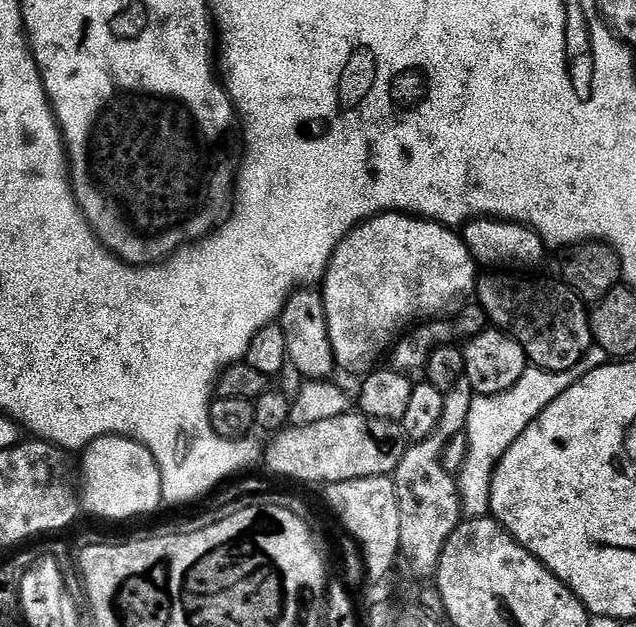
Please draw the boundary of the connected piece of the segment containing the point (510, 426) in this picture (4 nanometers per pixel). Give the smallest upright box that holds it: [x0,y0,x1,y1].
[455,358,594,517]

